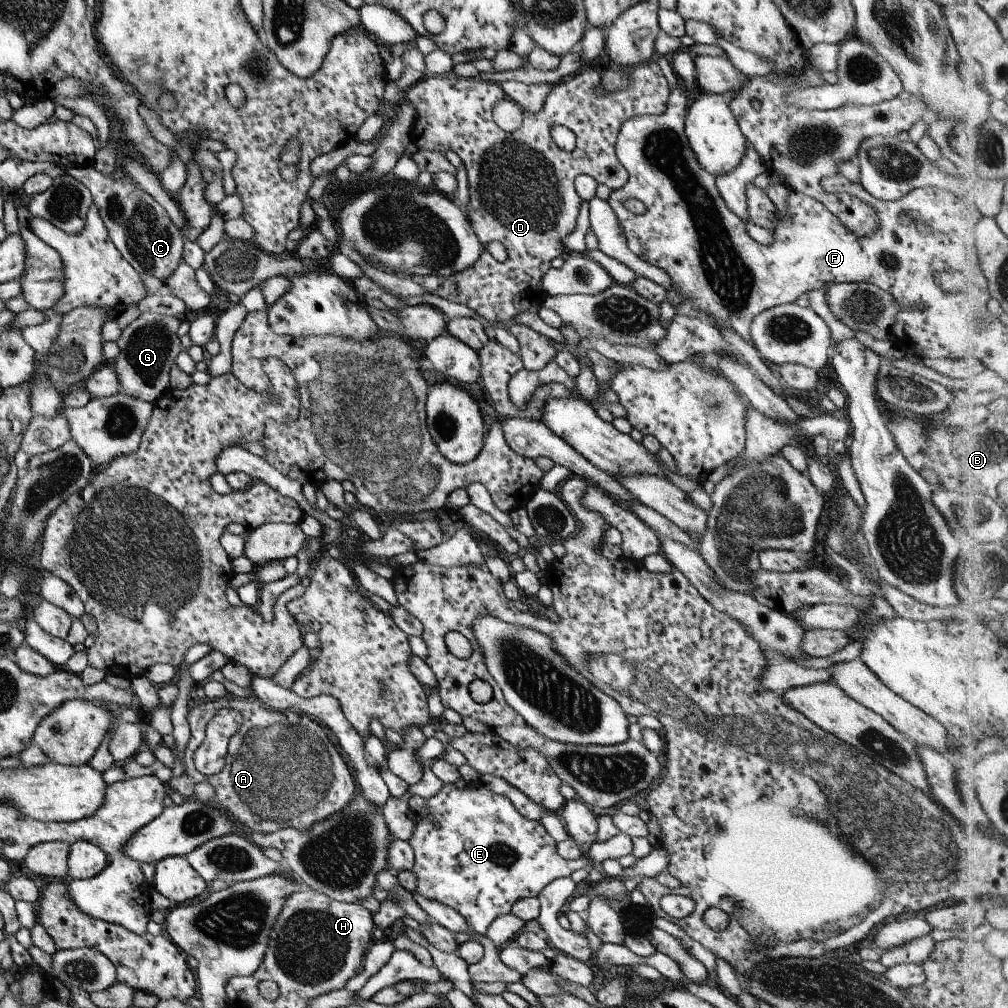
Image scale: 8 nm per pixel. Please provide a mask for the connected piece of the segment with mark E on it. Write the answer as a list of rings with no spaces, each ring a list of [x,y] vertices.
[[[474,783],[457,788],[453,784],[445,784],[426,801],[429,810],[427,815],[415,819],[411,837],[407,840],[414,856],[410,871],[415,874],[415,888],[410,894],[421,894],[425,899],[439,902],[448,908],[453,908],[463,916],[468,929],[475,930],[481,936],[485,935],[487,926],[499,916],[509,914],[511,906],[528,897],[537,897],[549,882],[560,877],[567,877],[571,872],[584,868],[585,865],[600,864],[607,858],[619,859],[630,855],[632,850],[631,838],[619,832],[605,842],[596,842],[584,849],[574,860],[559,856],[556,843],[545,832],[539,821],[529,821],[521,814],[505,796],[489,792],[483,785]]]

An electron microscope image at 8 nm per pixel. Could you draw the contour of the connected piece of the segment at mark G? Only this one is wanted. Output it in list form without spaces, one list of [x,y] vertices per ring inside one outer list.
[[[141,312],[131,324],[127,324],[116,341],[119,352],[113,358],[113,372],[117,374],[119,386],[125,396],[153,403],[160,398],[168,387],[168,373],[171,364],[179,354],[179,338],[175,331],[181,319],[173,316]]]

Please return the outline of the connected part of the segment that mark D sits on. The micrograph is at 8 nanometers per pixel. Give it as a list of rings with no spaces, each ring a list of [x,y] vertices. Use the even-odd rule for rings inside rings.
[[[655,59],[636,66],[621,67],[621,70],[629,76],[629,84],[623,90],[609,92],[609,94],[597,94],[595,88],[599,86],[601,72],[592,70],[591,67],[582,67],[578,72],[564,78],[559,83],[551,86],[549,94],[543,98],[539,112],[522,112],[521,126],[507,134],[495,125],[491,118],[491,110],[496,102],[504,98],[504,94],[498,84],[489,80],[481,80],[479,77],[462,78],[452,71],[444,76],[422,77],[415,85],[411,85],[403,97],[413,104],[417,112],[413,130],[409,136],[410,143],[416,150],[433,150],[439,154],[453,152],[457,154],[460,162],[467,171],[467,188],[469,200],[467,200],[466,220],[479,244],[497,241],[507,251],[507,259],[497,262],[483,250],[477,258],[477,262],[467,270],[461,270],[457,274],[451,274],[449,278],[441,278],[431,275],[429,278],[413,279],[423,290],[431,295],[437,295],[452,303],[465,305],[473,310],[477,316],[481,316],[489,324],[497,324],[509,330],[515,336],[519,346],[519,358],[524,370],[541,370],[545,364],[557,357],[557,352],[551,342],[545,336],[537,334],[525,324],[515,324],[515,316],[542,305],[542,299],[548,295],[541,290],[541,277],[550,268],[553,258],[566,254],[561,244],[563,236],[567,236],[573,228],[578,216],[580,199],[574,190],[573,181],[578,174],[589,175],[598,184],[607,186],[615,191],[624,186],[627,181],[625,168],[617,162],[614,145],[616,137],[625,120],[636,115],[659,115],[665,112],[670,89],[657,65]],[[553,124],[565,126],[575,138],[575,147],[570,152],[557,148],[551,142],[549,128]]]

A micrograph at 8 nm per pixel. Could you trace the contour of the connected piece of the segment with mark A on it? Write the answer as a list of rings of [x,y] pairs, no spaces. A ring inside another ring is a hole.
[[[252,693],[232,707],[239,712],[241,725],[228,741],[221,771],[205,778],[192,764],[192,753],[202,742],[204,728],[217,710],[217,700],[213,698],[190,705],[186,715],[190,736],[183,752],[185,770],[181,776],[169,778],[166,783],[169,791],[176,791],[188,800],[197,782],[207,782],[213,786],[217,796],[215,804],[223,814],[250,832],[260,834],[283,828],[305,832],[349,806],[355,794],[353,778],[317,722],[300,711],[271,710]]]

